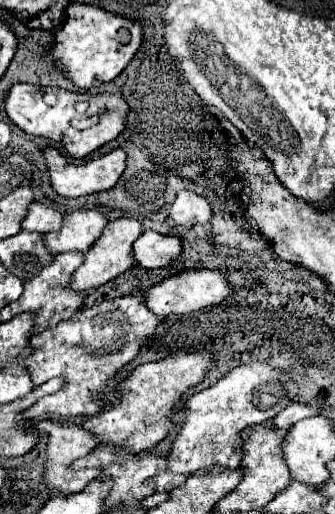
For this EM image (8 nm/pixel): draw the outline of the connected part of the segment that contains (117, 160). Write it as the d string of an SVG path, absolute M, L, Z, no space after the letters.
M56 148L44 150L44 158L48 162L48 170L52 176L52 186L60 196L66 196L66 198L78 198L78 196L86 196L86 194L114 188L122 176L122 172L126 170L126 156L128 154L122 148L116 148L116 150L108 152L106 156L88 160L84 164L68 164L68 160Z

